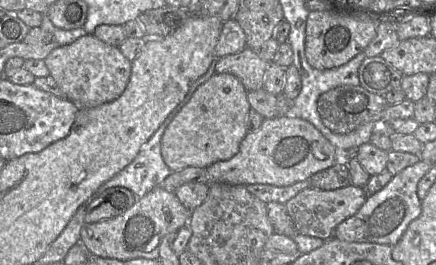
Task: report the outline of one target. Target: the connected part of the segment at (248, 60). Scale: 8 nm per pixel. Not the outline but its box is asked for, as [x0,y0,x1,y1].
[215,48,270,91]

